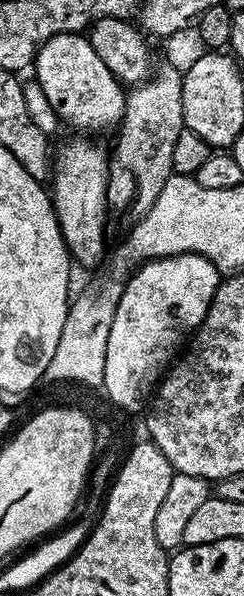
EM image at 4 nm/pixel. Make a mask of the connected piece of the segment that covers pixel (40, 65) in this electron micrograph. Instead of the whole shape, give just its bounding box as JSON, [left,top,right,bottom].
[32,33,127,133]

